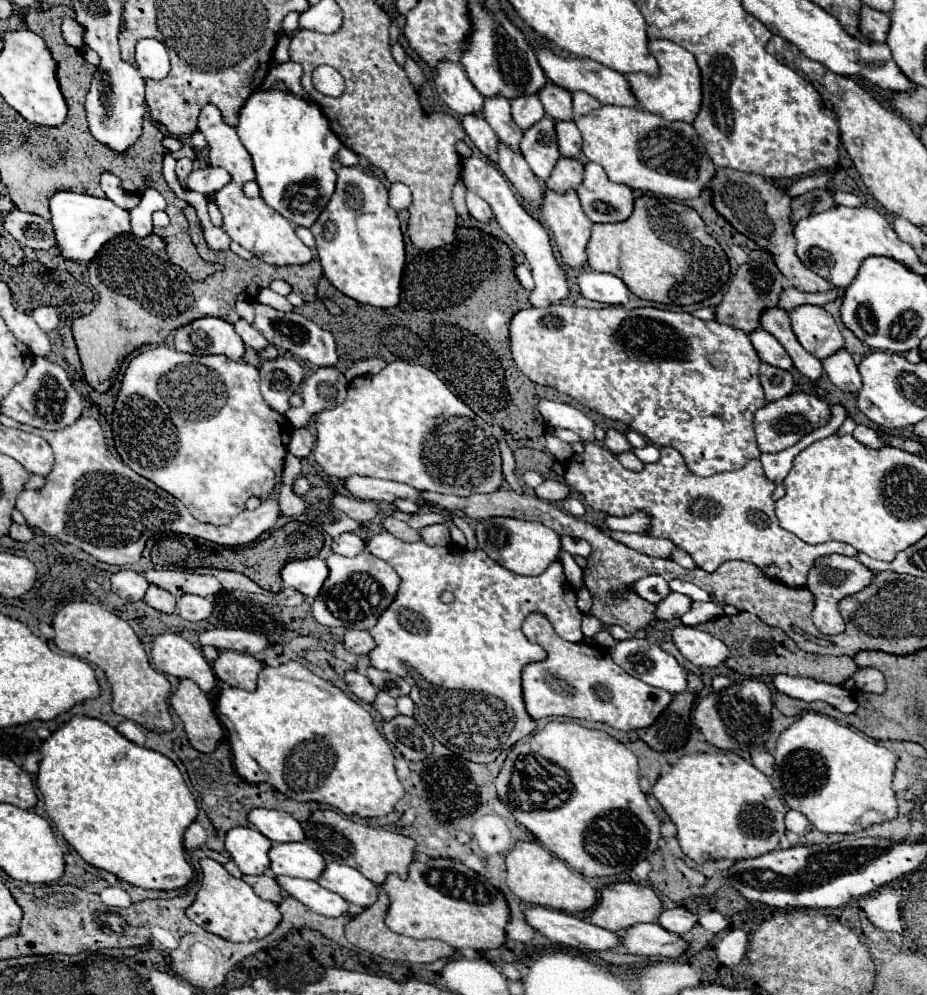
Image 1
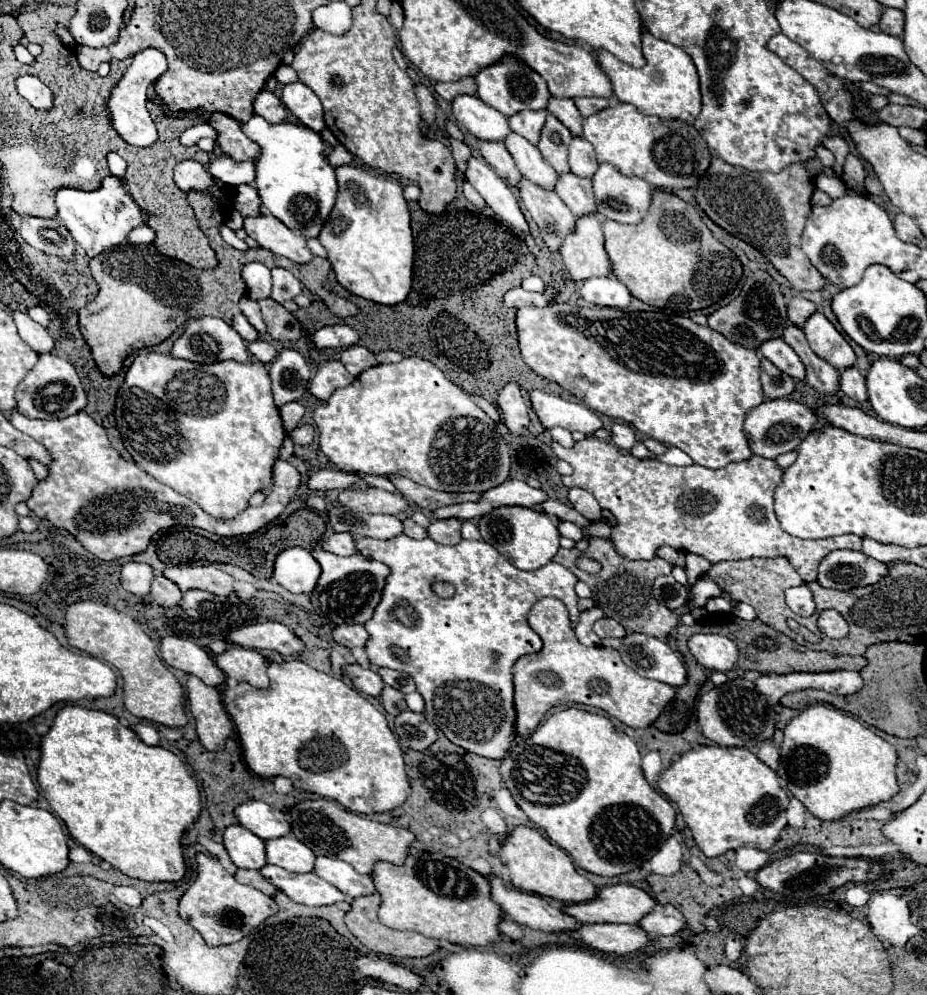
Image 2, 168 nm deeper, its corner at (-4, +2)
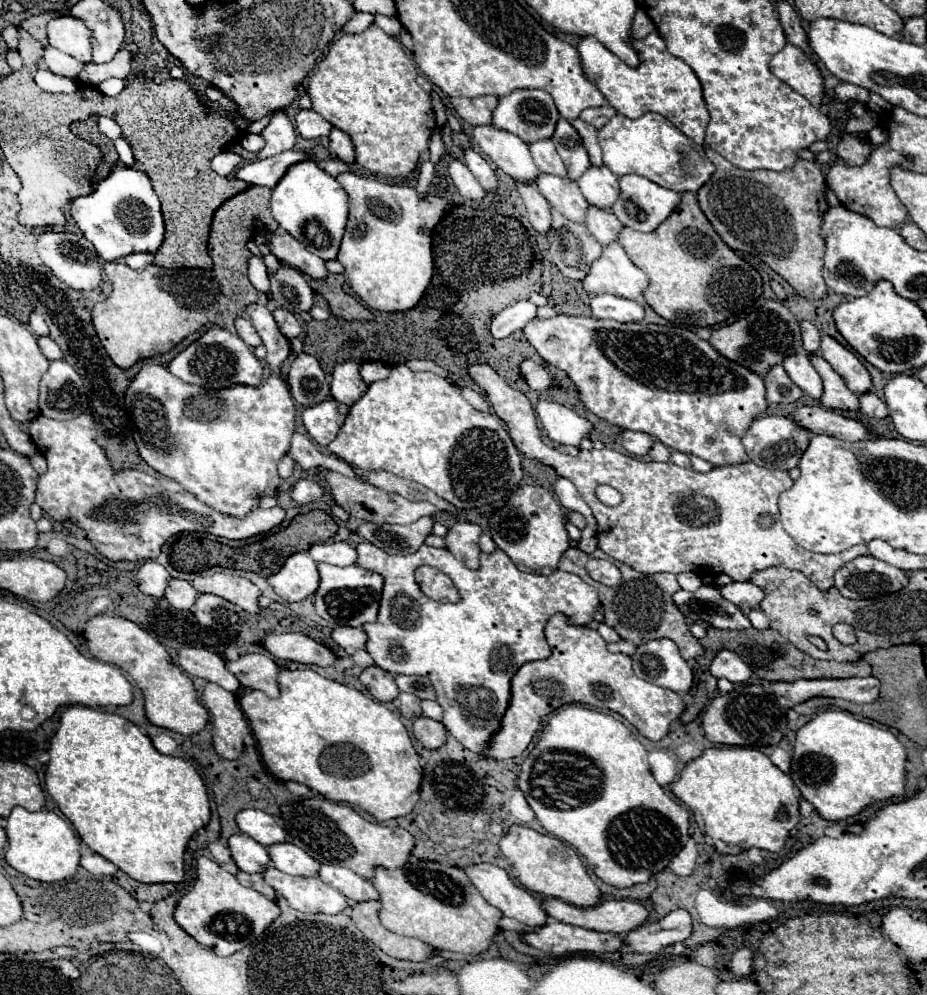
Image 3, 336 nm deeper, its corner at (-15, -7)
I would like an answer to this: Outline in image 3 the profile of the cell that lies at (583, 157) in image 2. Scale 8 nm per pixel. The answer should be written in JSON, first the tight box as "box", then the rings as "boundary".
{"box":[578,164,620,208],"boundary":[[[606,164],[602,166],[590,166],[578,180],[578,186],[588,200],[588,204],[600,206],[600,208],[610,208],[620,190],[618,190],[618,176],[610,172]]]}

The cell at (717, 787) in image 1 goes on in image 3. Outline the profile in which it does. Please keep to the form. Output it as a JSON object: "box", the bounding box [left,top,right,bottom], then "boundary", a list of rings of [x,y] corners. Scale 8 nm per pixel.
{"box":[670,746,800,854],"boundary":[[[713,746],[704,750],[700,758],[688,762],[682,770],[678,782],[670,786],[672,794],[684,802],[698,824],[698,828],[712,838],[712,844],[718,854],[740,854],[750,848],[760,848],[768,852],[780,852],[790,836],[790,832],[800,822],[798,788],[790,776],[778,770],[768,756],[764,756],[758,748],[744,746]]]}

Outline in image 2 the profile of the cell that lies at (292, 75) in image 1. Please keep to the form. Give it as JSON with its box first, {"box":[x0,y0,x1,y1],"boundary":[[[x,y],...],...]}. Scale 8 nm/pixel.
{"box":[281,81,325,131],"boundary":[[[301,81],[285,85],[281,91],[281,101],[293,113],[293,117],[297,117],[299,123],[303,123],[305,127],[313,131],[325,129],[321,103],[317,95],[313,95],[313,91],[309,91],[309,87],[305,87]]]}

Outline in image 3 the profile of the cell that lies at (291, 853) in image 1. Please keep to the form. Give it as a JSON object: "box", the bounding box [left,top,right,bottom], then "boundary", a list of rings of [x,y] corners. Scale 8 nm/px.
{"box":[268,842,320,876],"boundary":[[[292,842],[284,844],[272,844],[268,846],[268,854],[272,860],[272,866],[280,872],[286,872],[290,876],[318,876],[320,862],[316,862],[312,856],[308,856],[302,848],[294,846]]]}

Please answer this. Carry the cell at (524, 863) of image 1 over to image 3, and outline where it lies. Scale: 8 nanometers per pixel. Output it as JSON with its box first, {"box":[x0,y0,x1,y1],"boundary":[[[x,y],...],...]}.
{"box":[500,826,600,906],"boundary":[[[510,826],[508,834],[500,840],[500,850],[508,858],[510,866],[516,868],[518,880],[526,890],[548,898],[560,898],[572,906],[596,906],[600,902],[600,890],[588,876],[576,850],[554,836],[540,834],[524,826]]]}

